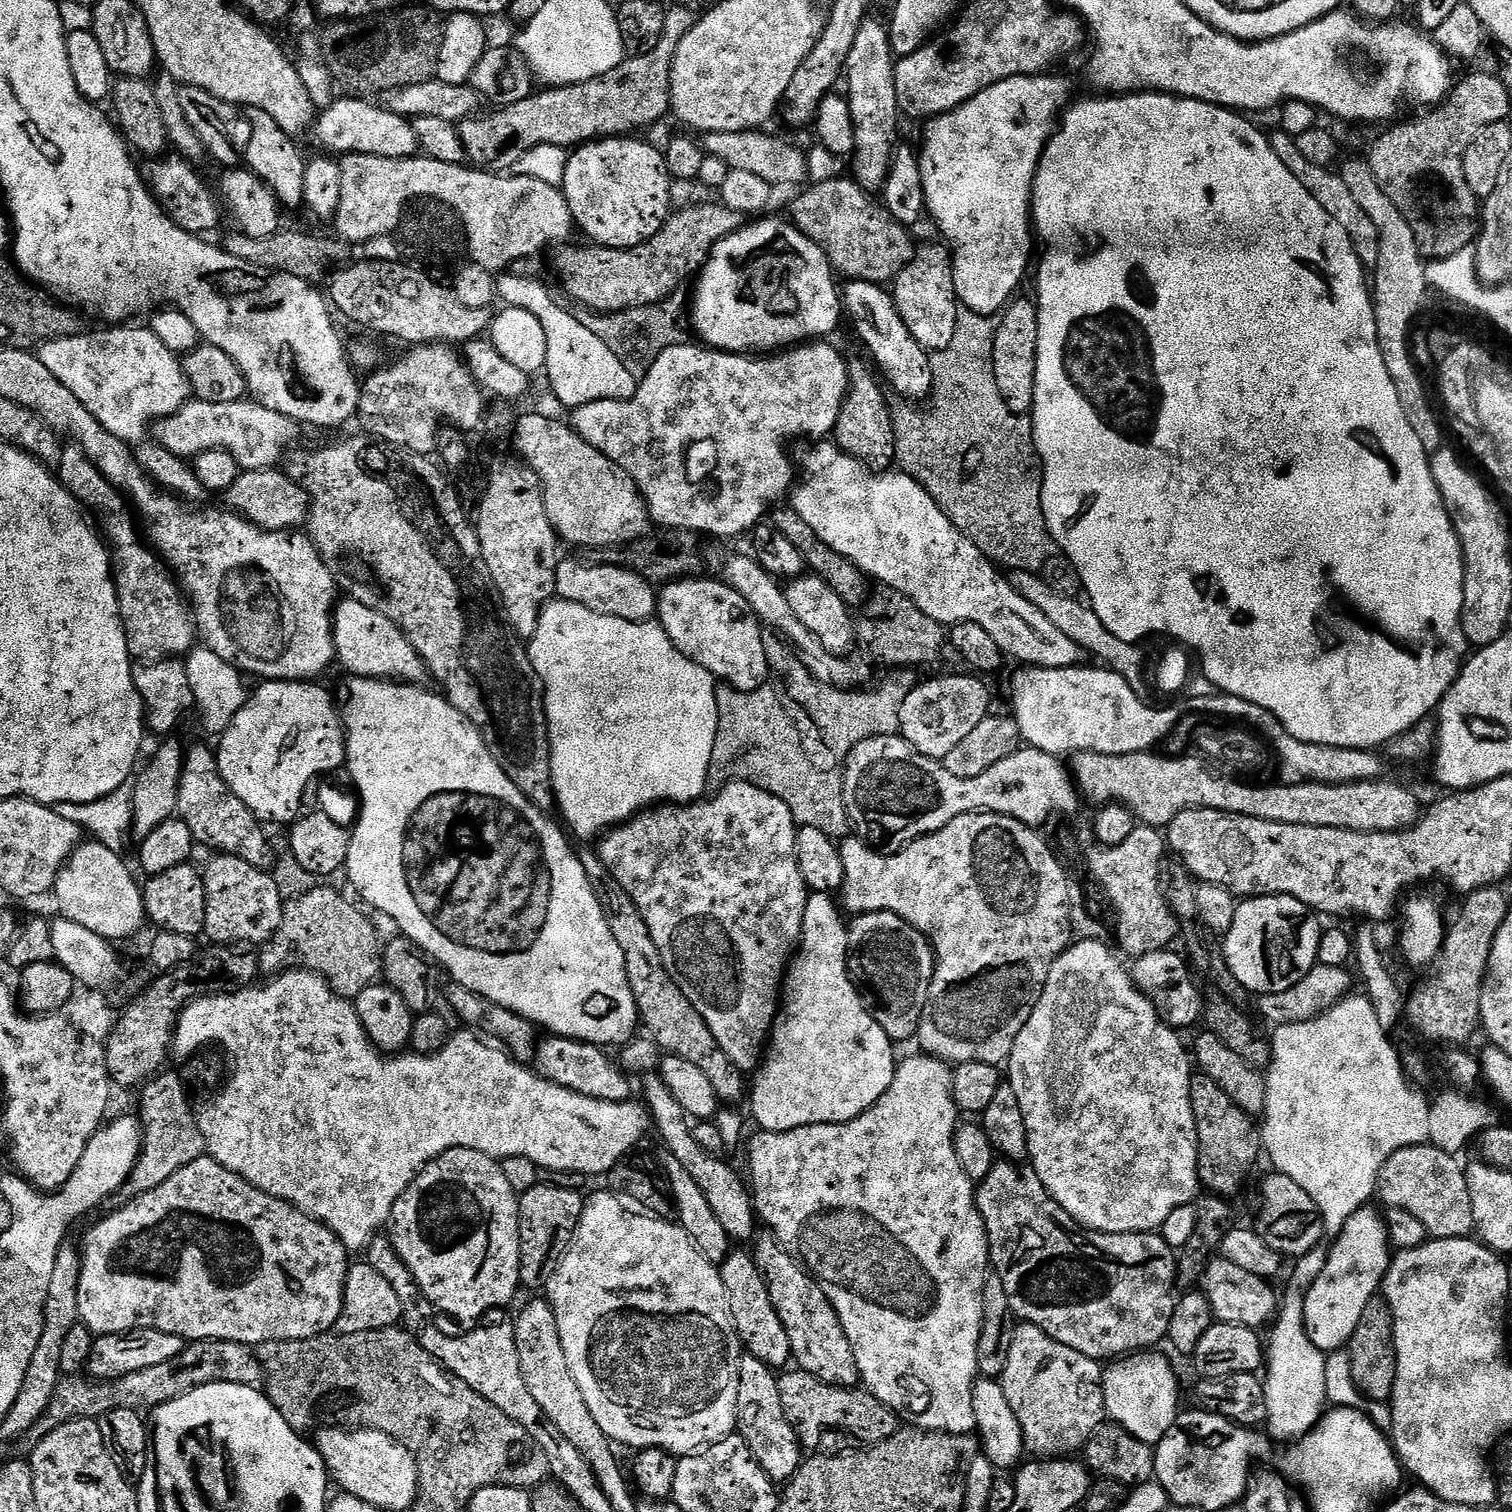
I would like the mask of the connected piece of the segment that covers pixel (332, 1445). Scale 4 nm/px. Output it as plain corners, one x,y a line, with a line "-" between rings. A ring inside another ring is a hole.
375,1426
359,1427
324,1428
314,1439
314,1447
324,1460
331,1483
335,1487
337,1484
337,1489
372,1502
382,1489
398,1485
402,1481
405,1477
406,1459
403,1449
386,1433
379,1432

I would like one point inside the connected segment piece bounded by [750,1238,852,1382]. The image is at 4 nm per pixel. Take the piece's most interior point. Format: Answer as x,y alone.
816,1339

